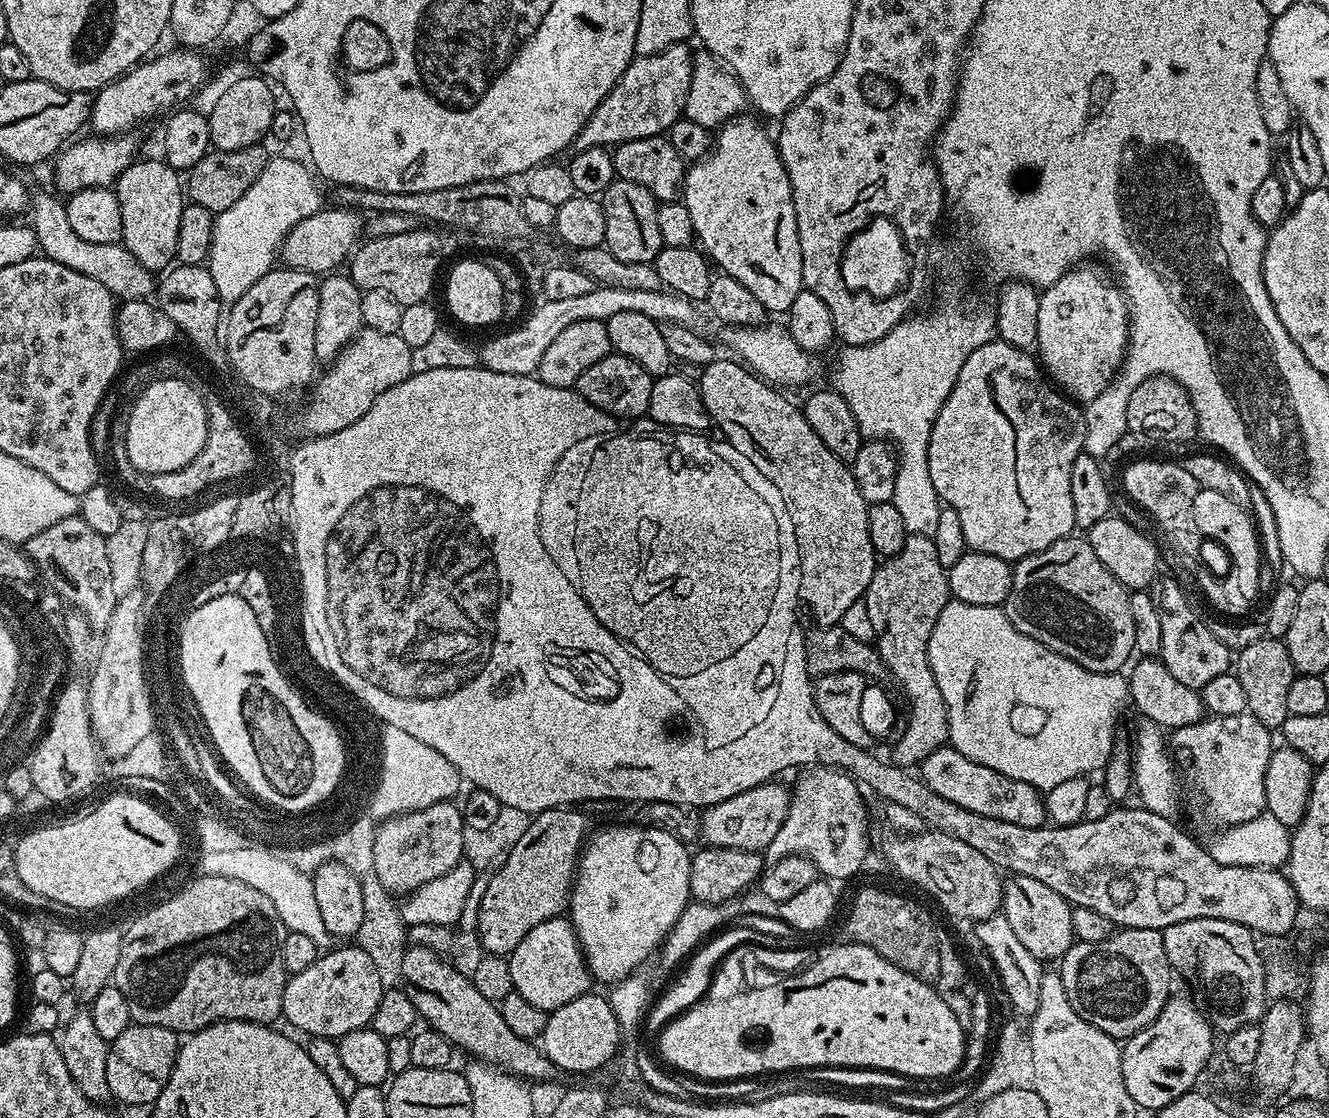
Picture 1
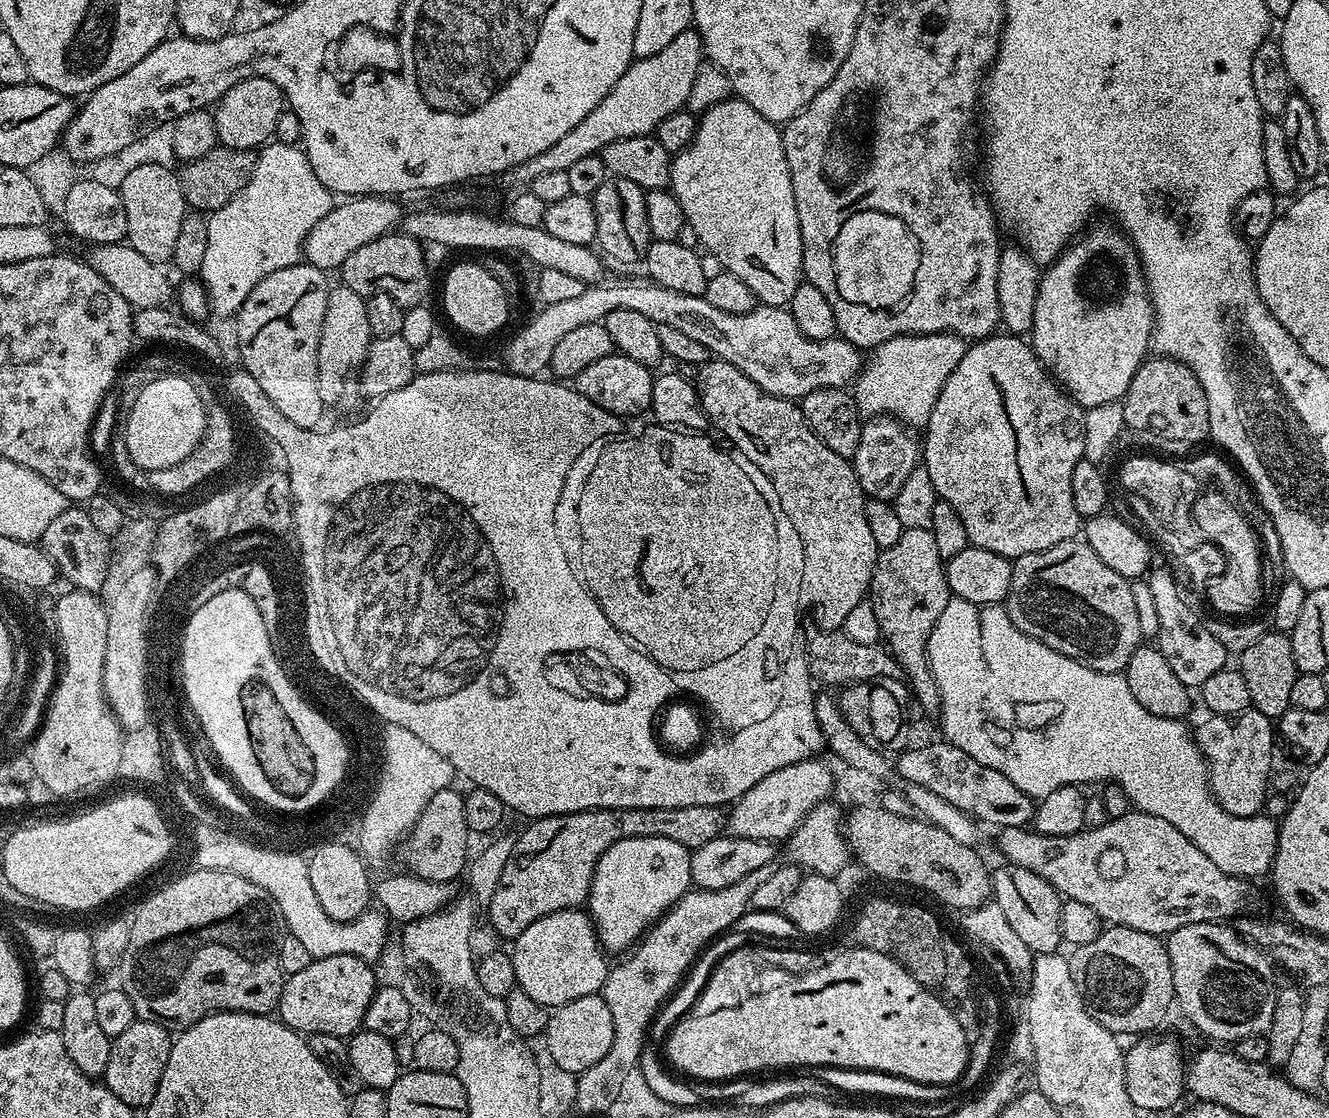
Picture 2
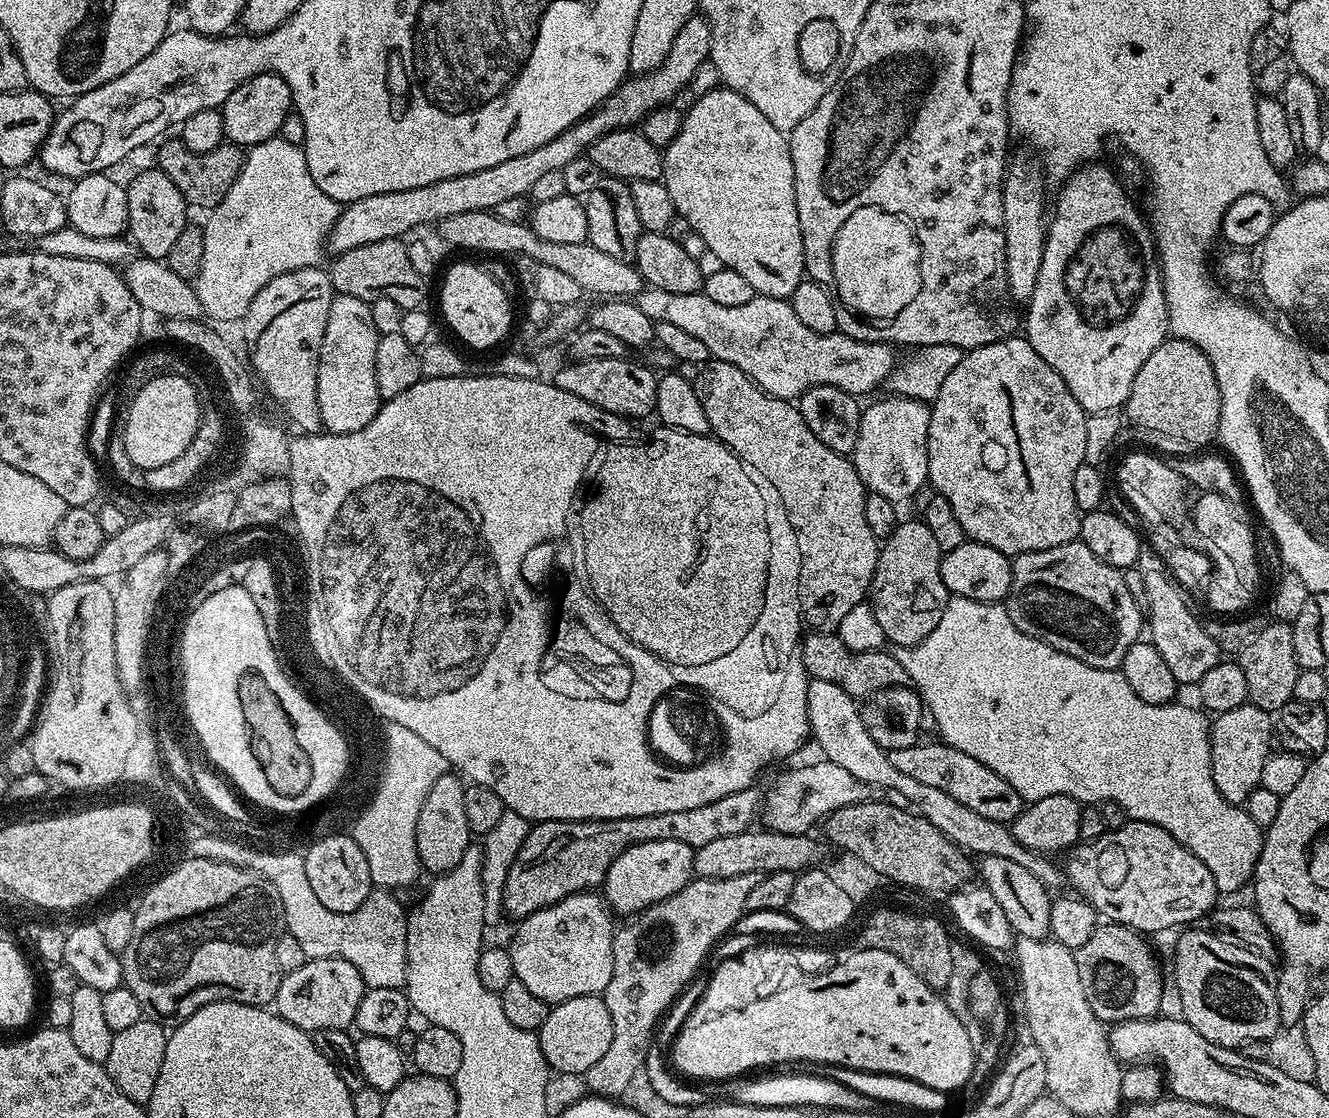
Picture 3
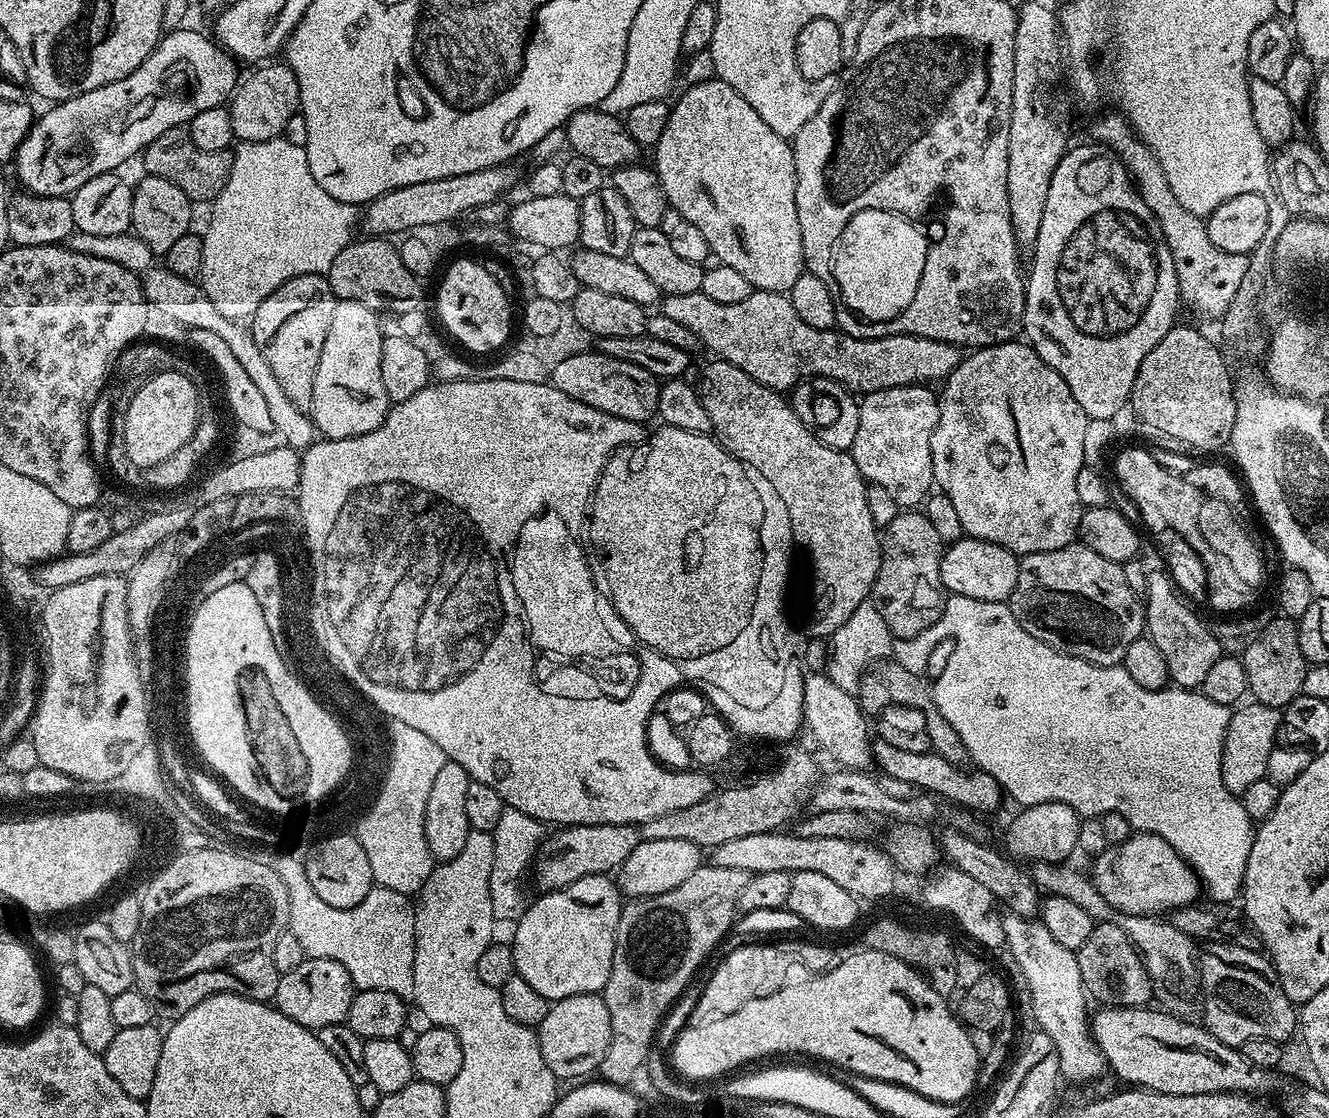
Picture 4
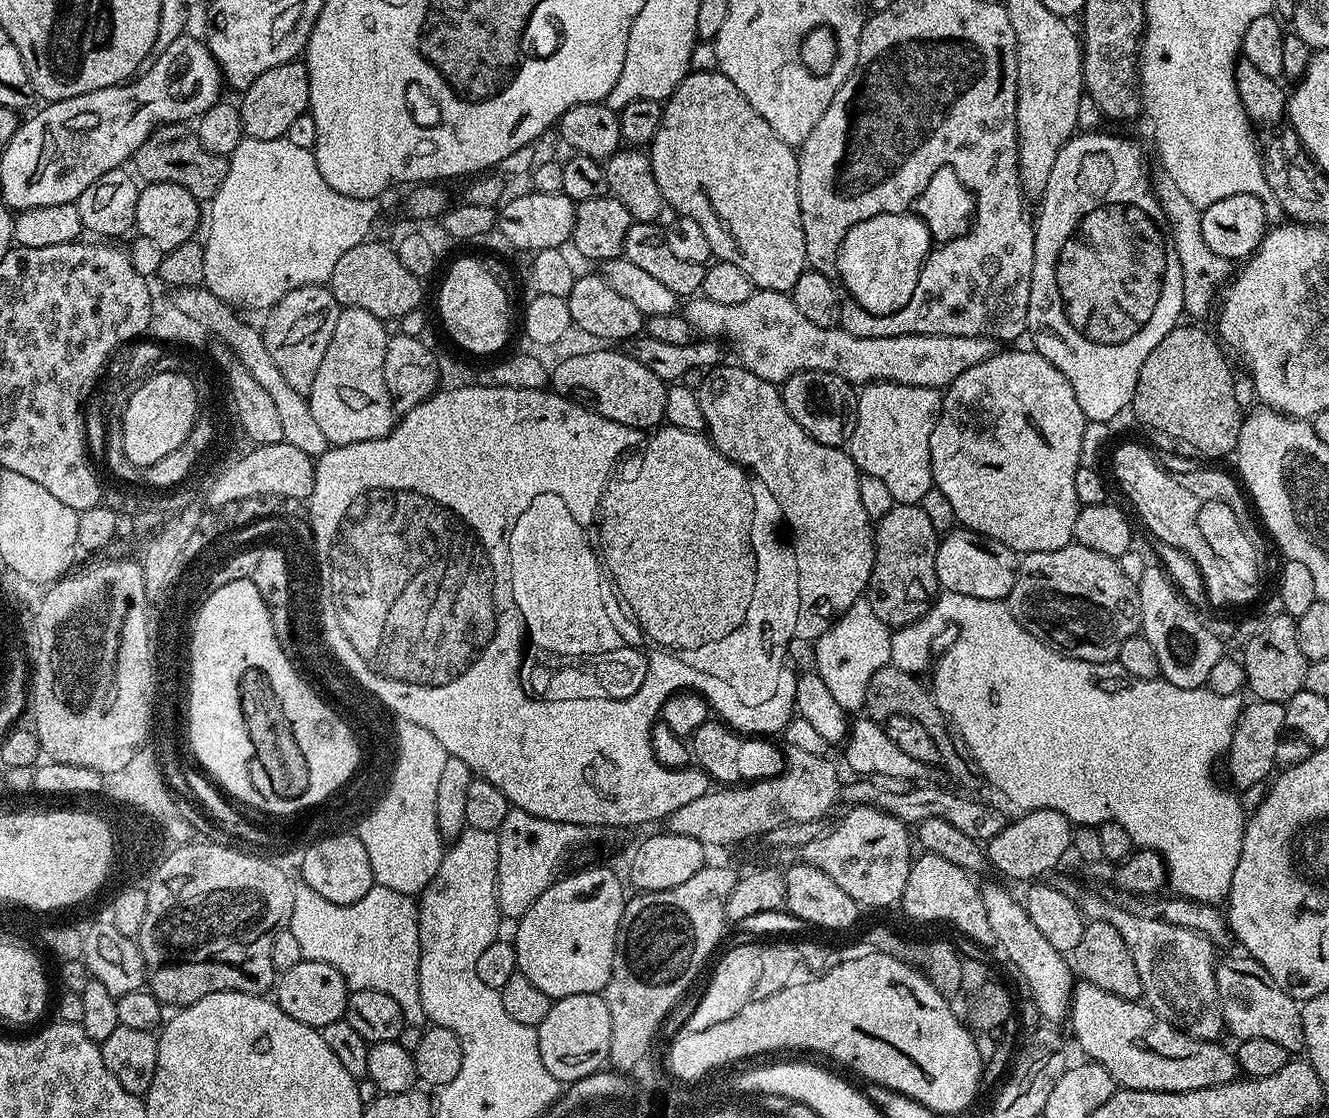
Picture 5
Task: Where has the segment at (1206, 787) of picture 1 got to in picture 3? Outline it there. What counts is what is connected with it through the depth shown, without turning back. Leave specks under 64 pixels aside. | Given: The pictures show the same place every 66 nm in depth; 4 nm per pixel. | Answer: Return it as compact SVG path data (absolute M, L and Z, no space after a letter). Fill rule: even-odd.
M1246 703L1238 706L1238 710L1226 710L1219 713L1211 721L1212 737L1212 773L1214 782L1226 798L1226 802L1243 805L1244 799L1252 791L1259 789L1262 768L1270 755L1271 744L1274 744L1274 720L1257 704ZM1270 747L1270 748L1268 748Z

